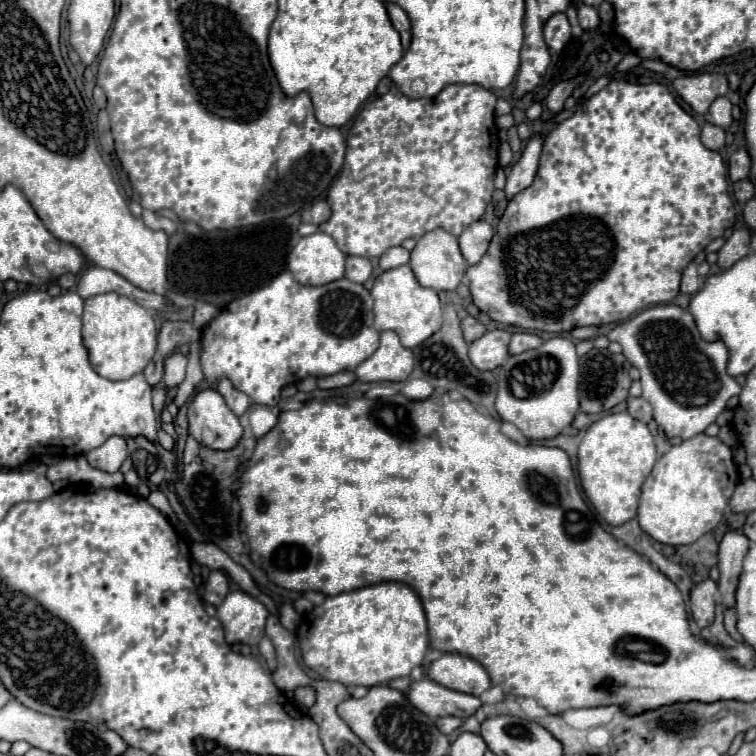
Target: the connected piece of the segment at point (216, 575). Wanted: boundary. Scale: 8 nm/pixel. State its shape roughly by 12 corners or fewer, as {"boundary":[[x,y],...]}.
{"boundary":[[221,570],[209,574],[203,600],[219,606],[229,592]]}

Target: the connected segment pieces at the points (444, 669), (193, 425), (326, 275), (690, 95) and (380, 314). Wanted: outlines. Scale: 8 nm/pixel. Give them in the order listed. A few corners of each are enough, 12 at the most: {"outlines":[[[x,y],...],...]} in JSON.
{"outlines":[[[443,654],[427,676],[445,688],[481,696],[491,688],[477,660]],[[213,388],[193,396],[189,434],[213,450],[233,448],[239,418]],[[325,232],[299,238],[287,268],[299,284],[345,276],[347,256]],[[723,74],[673,80],[675,92],[697,112],[729,92]],[[407,264],[381,272],[369,294],[375,328],[405,348],[441,328],[439,296]]]}

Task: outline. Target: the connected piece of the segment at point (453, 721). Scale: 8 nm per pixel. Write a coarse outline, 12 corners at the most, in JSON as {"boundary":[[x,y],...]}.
{"boundary":[[445,716],[437,720],[443,734],[453,734],[463,724],[461,718]]}

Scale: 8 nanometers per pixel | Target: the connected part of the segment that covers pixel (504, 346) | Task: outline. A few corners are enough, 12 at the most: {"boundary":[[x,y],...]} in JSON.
{"boundary":[[491,330],[469,348],[479,370],[495,370],[509,358],[511,332]]}

